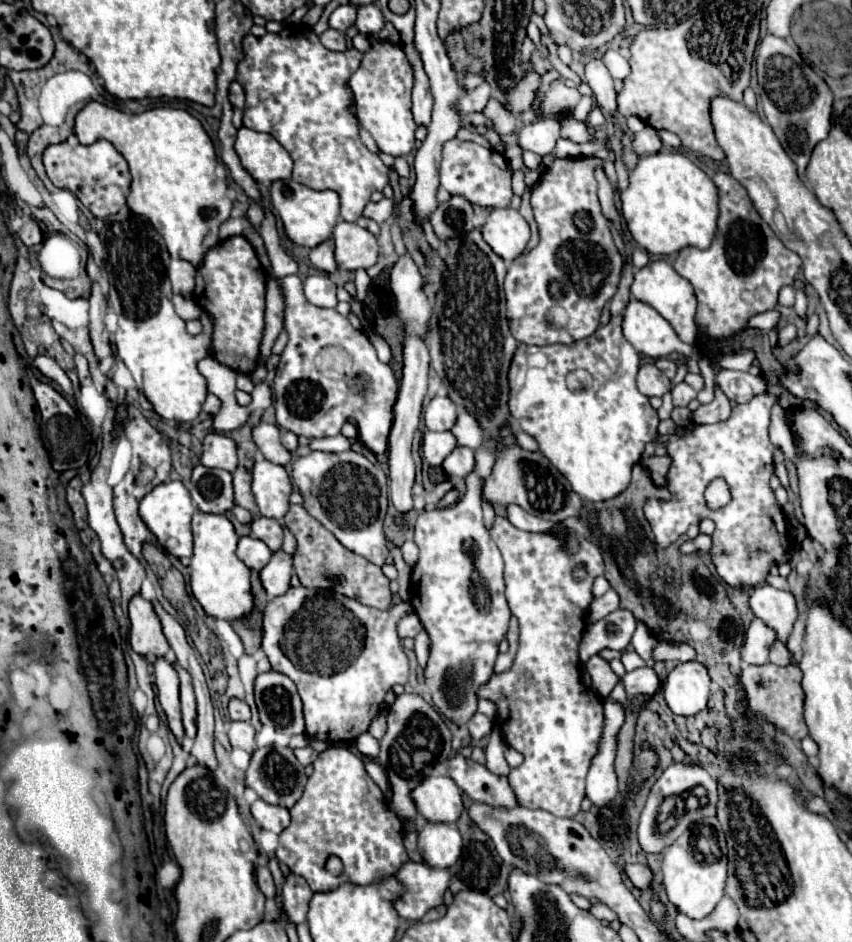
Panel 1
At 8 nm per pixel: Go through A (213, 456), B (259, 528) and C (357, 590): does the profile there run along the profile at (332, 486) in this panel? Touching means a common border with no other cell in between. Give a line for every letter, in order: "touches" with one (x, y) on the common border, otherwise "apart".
A: apart
B: apart
C: touches (338, 539)

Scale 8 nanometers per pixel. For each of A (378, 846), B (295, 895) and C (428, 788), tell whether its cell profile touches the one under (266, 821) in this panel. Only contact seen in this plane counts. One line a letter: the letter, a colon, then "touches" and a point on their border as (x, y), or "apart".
A: touches (289, 822)
B: apart
C: apart

